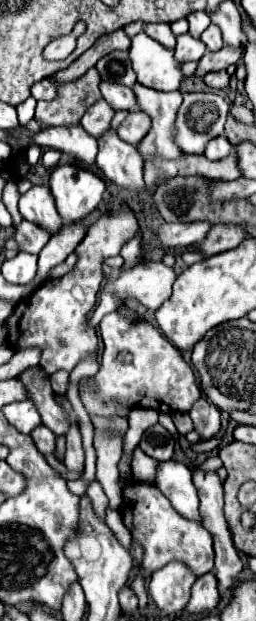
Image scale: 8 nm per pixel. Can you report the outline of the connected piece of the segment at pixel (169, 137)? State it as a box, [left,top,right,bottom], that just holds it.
[134,84,184,160]

